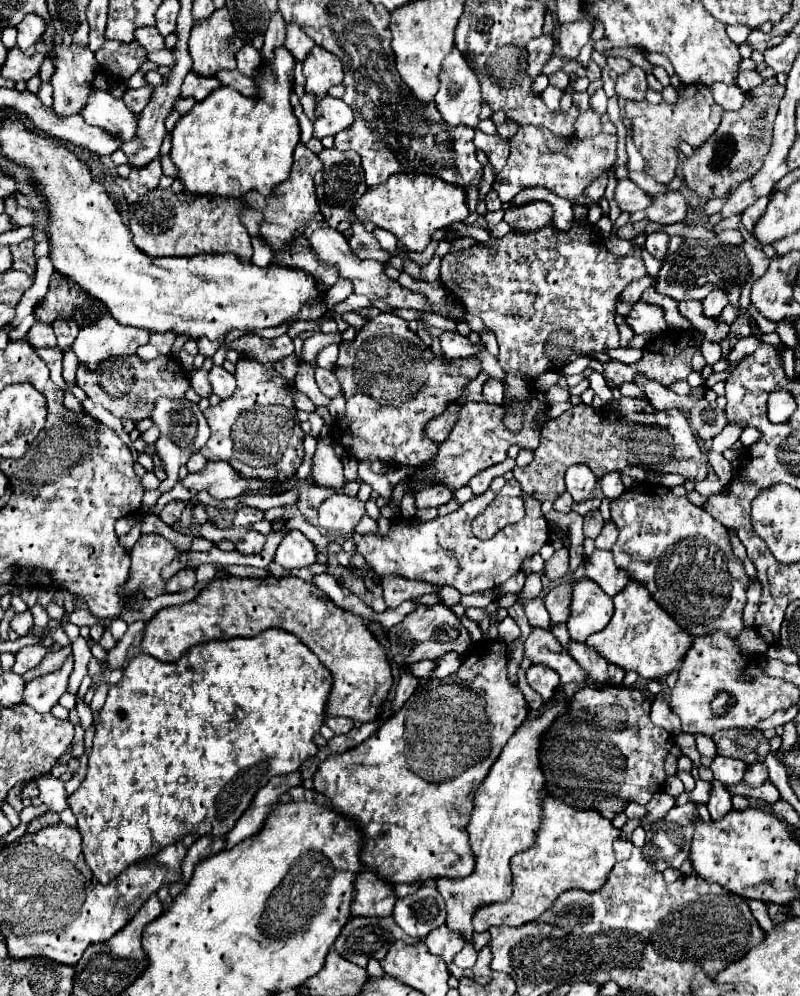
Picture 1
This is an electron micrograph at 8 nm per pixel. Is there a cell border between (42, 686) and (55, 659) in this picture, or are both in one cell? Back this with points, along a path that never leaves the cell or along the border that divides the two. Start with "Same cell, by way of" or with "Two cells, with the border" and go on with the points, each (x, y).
Two cells, with the border (26, 682), (36, 679), (41, 675), (46, 675), (47, 673), (59, 670), (64, 665), (64, 662), (68, 659), (68, 656), (71, 655)

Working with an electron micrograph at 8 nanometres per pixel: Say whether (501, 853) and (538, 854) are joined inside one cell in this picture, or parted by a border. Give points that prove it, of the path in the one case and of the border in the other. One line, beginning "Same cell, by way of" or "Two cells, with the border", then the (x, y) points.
Two cells, with the border (485, 905), (504, 903), (512, 897), (514, 877), (510, 862), (517, 853), (522, 853), (534, 845), (535, 835), (539, 830), (542, 819), (543, 800)

